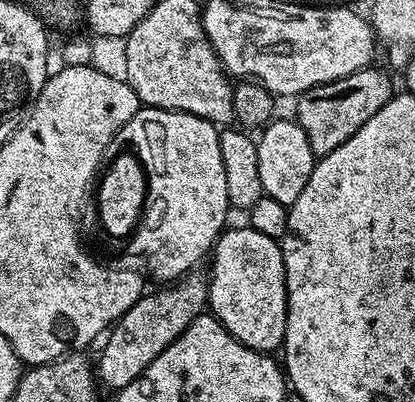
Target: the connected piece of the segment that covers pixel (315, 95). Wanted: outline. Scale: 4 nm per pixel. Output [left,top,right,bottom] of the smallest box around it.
[294,65,392,157]

